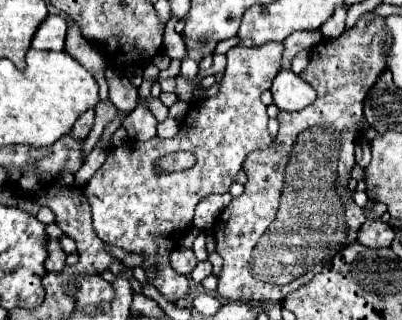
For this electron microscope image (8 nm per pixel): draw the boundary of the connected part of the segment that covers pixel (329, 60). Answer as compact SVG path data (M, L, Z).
M363 16L351 30L345 30L335 40L321 40L311 50L309 66L299 74L313 86L317 98L311 106L297 112L279 112L278 135L271 150L257 150L243 162L247 174L245 192L231 200L213 224L217 252L223 258L217 292L221 298L233 300L283 300L289 292L307 284L337 250L357 240L357 230L365 222L365 212L353 198L347 182L355 164L355 142L359 140L359 122L363 120L363 98L385 70L381 48L371 48L377 40L385 42L383 18Z

